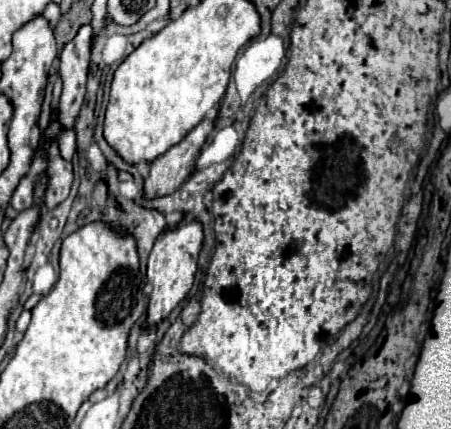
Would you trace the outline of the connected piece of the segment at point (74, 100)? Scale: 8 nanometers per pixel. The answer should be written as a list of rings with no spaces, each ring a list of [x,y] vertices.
[[[92,25],[80,27],[78,35],[64,47],[60,55],[60,75],[64,87],[58,105],[58,123],[62,131],[74,127],[74,121],[84,101],[86,75],[90,63],[90,39],[92,39]]]

